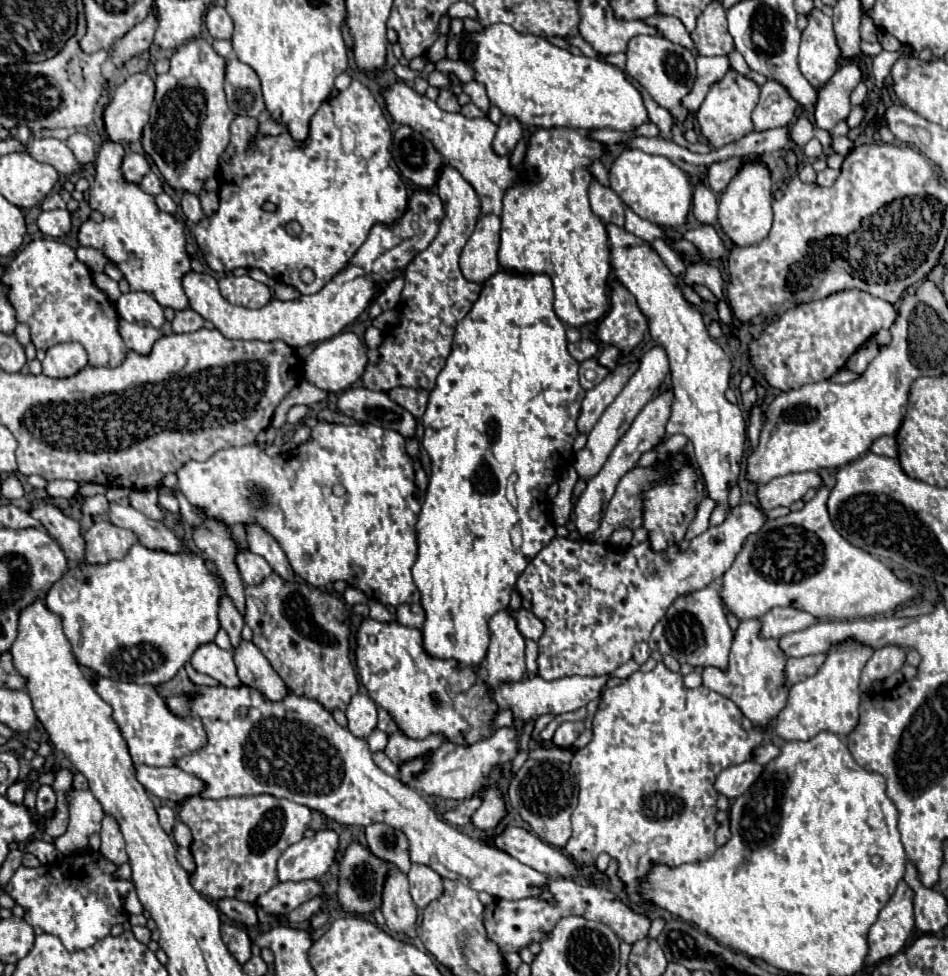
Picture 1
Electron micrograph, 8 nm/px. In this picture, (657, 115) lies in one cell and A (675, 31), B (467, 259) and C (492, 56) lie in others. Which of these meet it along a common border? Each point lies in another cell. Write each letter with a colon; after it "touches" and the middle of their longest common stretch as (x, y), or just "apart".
A: apart
B: apart
C: touches (642, 97)

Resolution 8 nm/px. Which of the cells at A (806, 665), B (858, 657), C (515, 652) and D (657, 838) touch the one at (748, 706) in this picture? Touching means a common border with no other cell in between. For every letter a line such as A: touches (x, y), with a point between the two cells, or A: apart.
A: touches (785, 673)
B: touches (784, 704)
C: apart
D: touches (724, 696)

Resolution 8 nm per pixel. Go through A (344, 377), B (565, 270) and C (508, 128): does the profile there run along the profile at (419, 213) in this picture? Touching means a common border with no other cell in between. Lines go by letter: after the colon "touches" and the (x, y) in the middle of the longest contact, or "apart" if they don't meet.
A: touches (329, 338)
B: apart
C: apart

